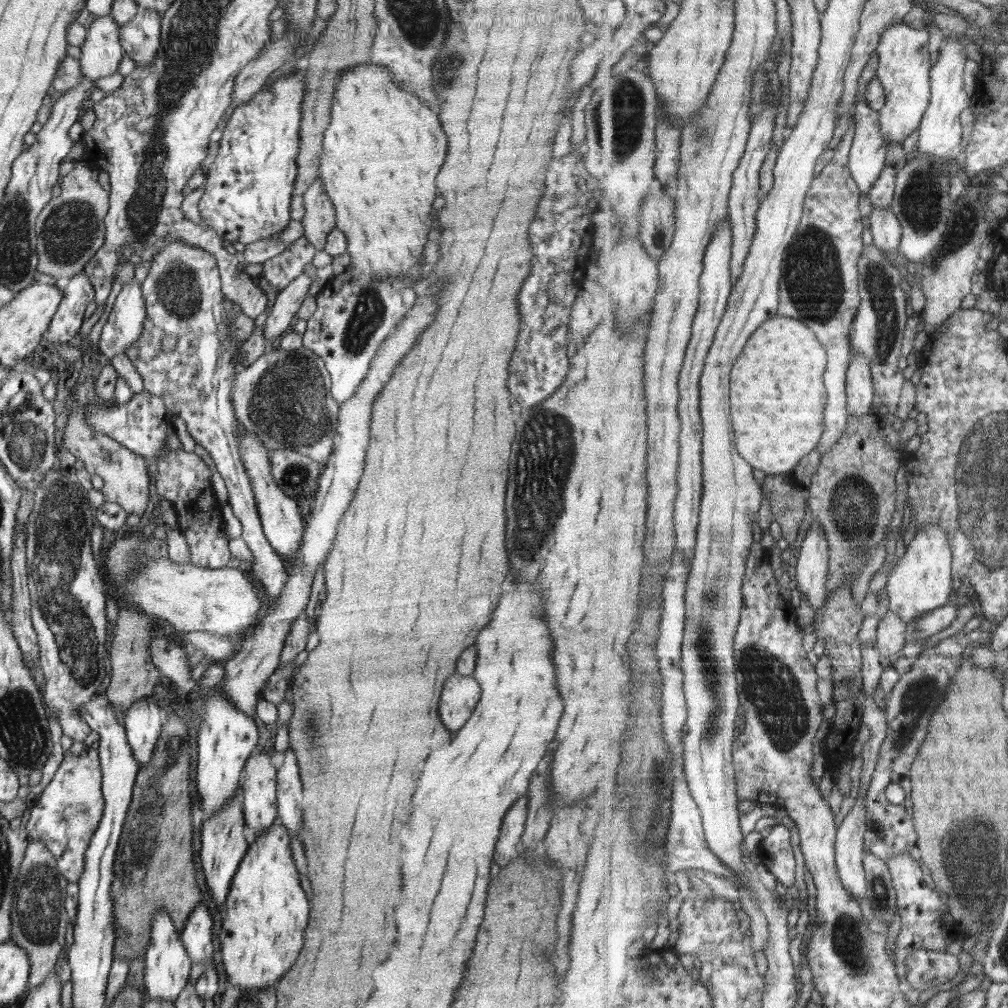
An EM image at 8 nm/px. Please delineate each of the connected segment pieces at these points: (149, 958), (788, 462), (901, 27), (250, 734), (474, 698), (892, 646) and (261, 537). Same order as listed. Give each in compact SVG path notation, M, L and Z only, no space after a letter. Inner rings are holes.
M163 909L156 914L153 921L152 934L150 934L146 952L143 980L147 997L170 1000L175 1003L189 982L192 960L184 948L181 933L174 927L169 920L169 915Z
M778 315L750 339L744 354L733 371L734 420L740 452L768 475L789 473L818 449L827 432L827 407L831 394L826 381L830 356L828 347L818 333L803 320Z
M898 22L884 32L879 52L881 67L879 77L888 90L888 104L880 111L882 131L886 139L903 143L914 130L921 130L924 117L931 107L933 92L932 69L934 58L930 52L930 32L915 28L908 22Z
M213 661L197 682L199 696L200 699L204 699L202 702L204 706L202 706L202 726L198 728L196 786L202 802L200 808L208 818L226 808L226 804L230 804L232 796L241 786L246 759L258 744L256 722L222 696L220 681L224 679L224 669L226 666L222 661Z
M454 672L444 684L439 702L443 725L452 732L462 728L470 718L481 696L481 688L473 675Z
M890 610L881 619L878 627L878 647L888 655L890 662L894 664L900 658L900 652L906 648L908 640L909 622Z
M180 238L172 240L170 244L164 246L154 259L148 269L146 279L140 284L144 303L146 303L146 320L140 338L126 348L124 353L132 361L142 381L144 390L163 399L166 409L174 416L180 418L182 430L191 438L191 441L199 443L210 458L214 460L218 472L224 479L224 484L228 490L228 504L232 507L232 512L242 525L242 544L250 549L250 554L254 556L252 564L252 580L260 582L264 596L266 596L266 606L269 608L278 600L282 594L288 573L287 561L272 548L272 545L265 537L261 520L256 507L256 498L252 491L252 483L248 479L244 459L242 459L241 440L237 436L237 420L233 412L233 402L231 392L235 383L235 376L238 374L235 364L233 364L232 354L239 345L244 343L250 336L254 328L254 319L248 317L239 304L231 301L222 292L222 279L217 266L215 256L184 244ZM234 312L232 323L226 325L226 316ZM164 336L176 336L176 348L172 351L162 349L162 338Z

